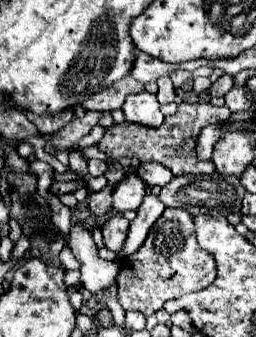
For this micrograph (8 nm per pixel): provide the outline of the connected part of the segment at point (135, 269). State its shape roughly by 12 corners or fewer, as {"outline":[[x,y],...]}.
{"outline":[[167,207],[141,249],[123,259],[125,311],[165,301],[215,281],[193,215]]}

